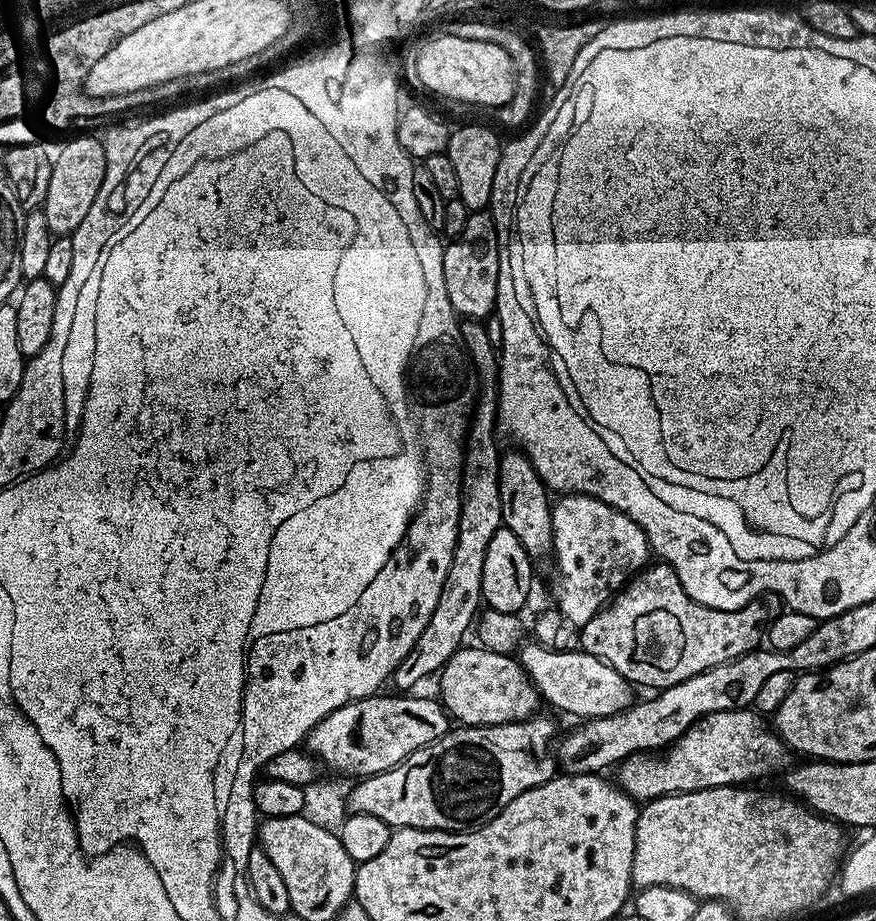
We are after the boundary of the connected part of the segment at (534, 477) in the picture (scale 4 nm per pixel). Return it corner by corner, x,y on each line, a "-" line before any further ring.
522,450
516,452
505,451
500,457
500,473
498,474
498,494
502,497
502,518
503,527
510,531
522,542
526,554
532,557
533,561
540,562
552,551
552,505
553,501
548,500
548,492
544,489
545,477
538,474
538,470
530,462
530,458

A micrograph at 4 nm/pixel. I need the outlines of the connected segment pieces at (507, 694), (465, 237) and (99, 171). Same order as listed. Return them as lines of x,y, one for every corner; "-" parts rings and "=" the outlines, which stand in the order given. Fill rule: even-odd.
465,646
445,662
438,673
438,699
453,721
477,728
531,720
537,715
542,697
515,655
492,653
481,646
=
469,211
462,234
451,237
444,244
442,274
445,276
446,295
457,317
484,322
488,315
491,317
497,311
499,238
491,211
=
76,136
61,146
60,153
55,153
50,170
50,186
46,189
46,198
42,205
46,226
53,237
71,236
78,230
78,226
82,226
82,218
86,218
90,206
94,206
94,198
98,198
98,190
102,190
105,174
103,139

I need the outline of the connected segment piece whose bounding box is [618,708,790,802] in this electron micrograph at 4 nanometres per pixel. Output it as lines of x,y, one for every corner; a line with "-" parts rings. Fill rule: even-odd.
746,708
703,716
697,724
690,726
690,730
686,730
686,734
682,734
675,742
669,744
663,754
639,752
623,760
618,766
618,773
620,772
618,786
633,800
647,802
657,800
660,796
672,796
675,792
748,786
756,782
752,780
760,780
771,772
783,773
789,767
790,749
779,734
769,725
768,728
764,725
764,720
765,717
761,713

